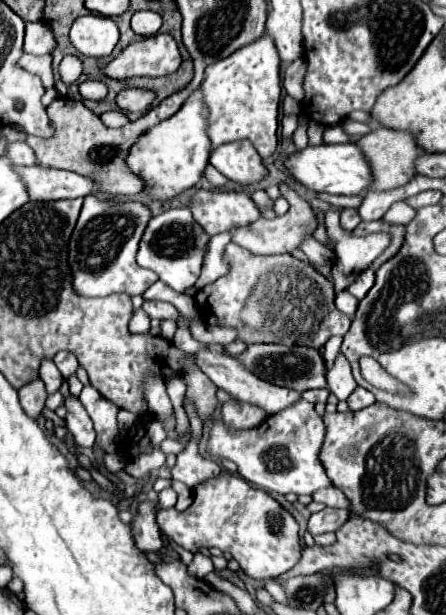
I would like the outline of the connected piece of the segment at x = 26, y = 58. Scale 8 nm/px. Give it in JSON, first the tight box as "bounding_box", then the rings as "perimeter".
{"bounding_box":[20,54,54,88],"perimeter":[[[22,54],[20,58],[20,66],[32,74],[38,74],[42,78],[42,84],[48,88],[48,86],[54,86],[54,76],[52,76],[52,58],[48,54],[44,56],[34,56],[34,54]]]}

